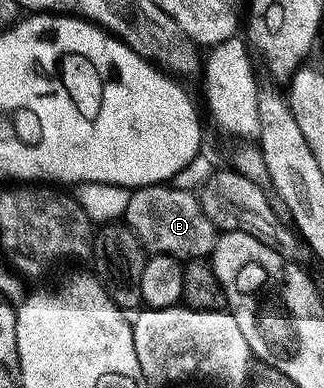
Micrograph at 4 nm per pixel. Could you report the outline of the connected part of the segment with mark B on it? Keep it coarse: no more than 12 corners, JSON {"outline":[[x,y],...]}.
{"outline":[[131,192],[123,221],[149,255],[212,258],[218,229],[192,193]]}

